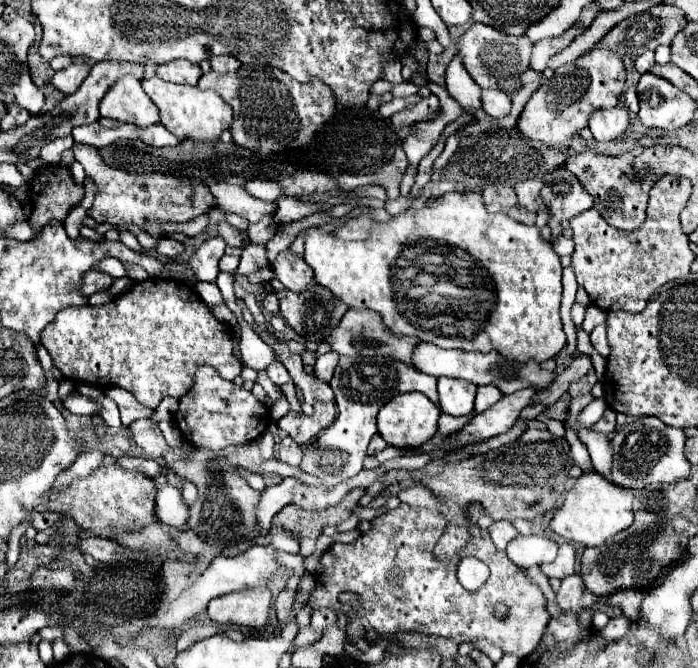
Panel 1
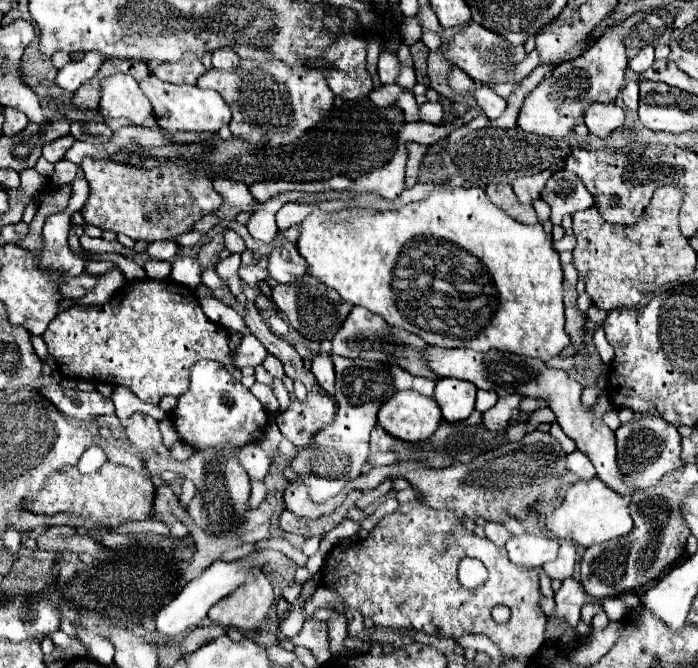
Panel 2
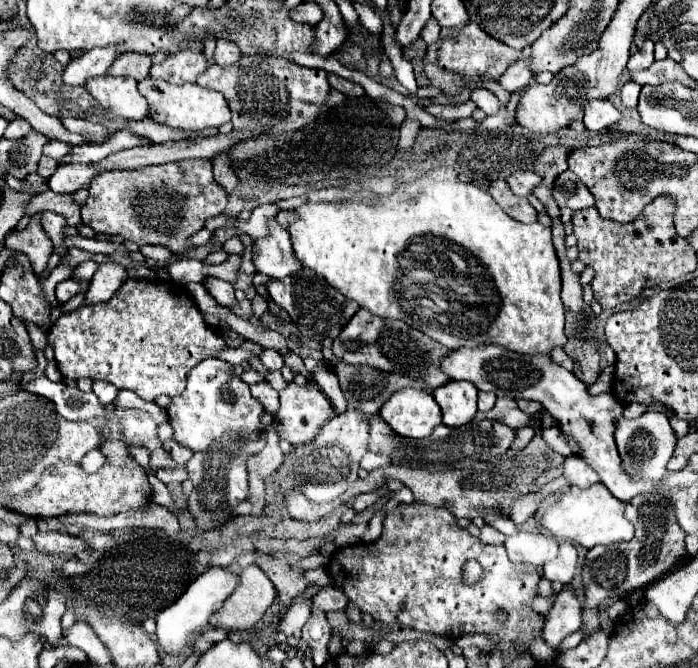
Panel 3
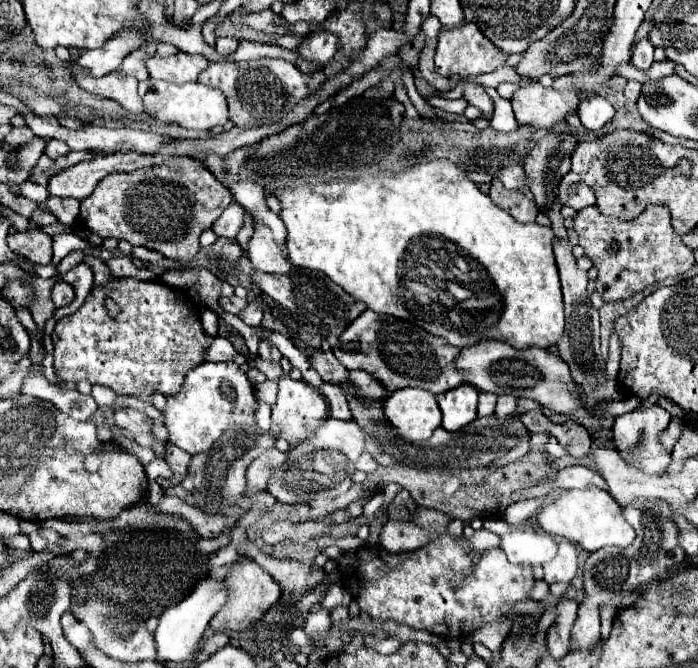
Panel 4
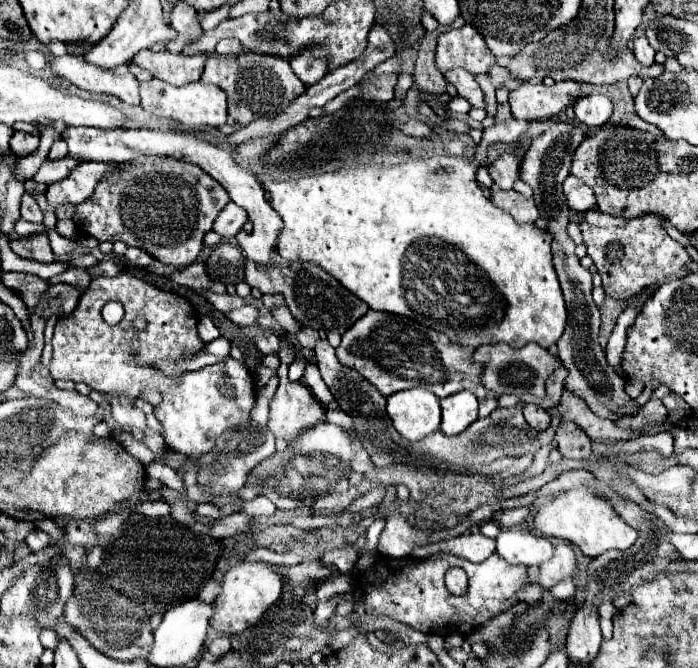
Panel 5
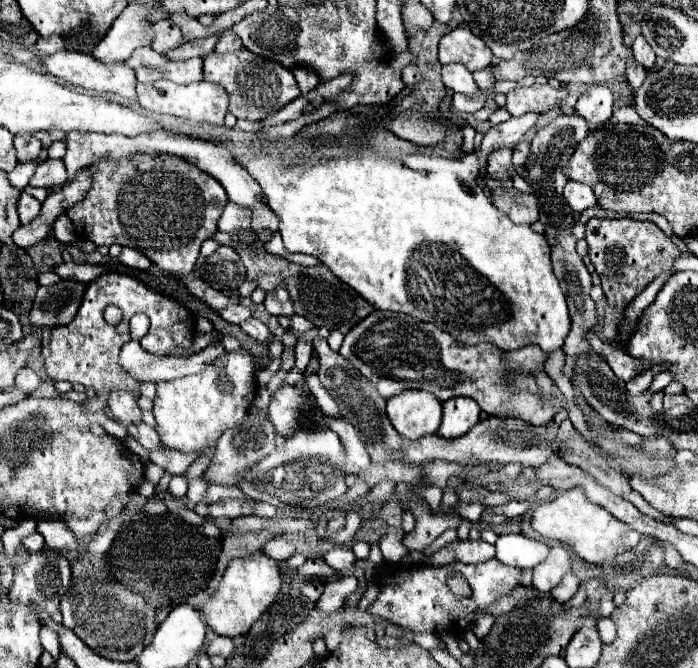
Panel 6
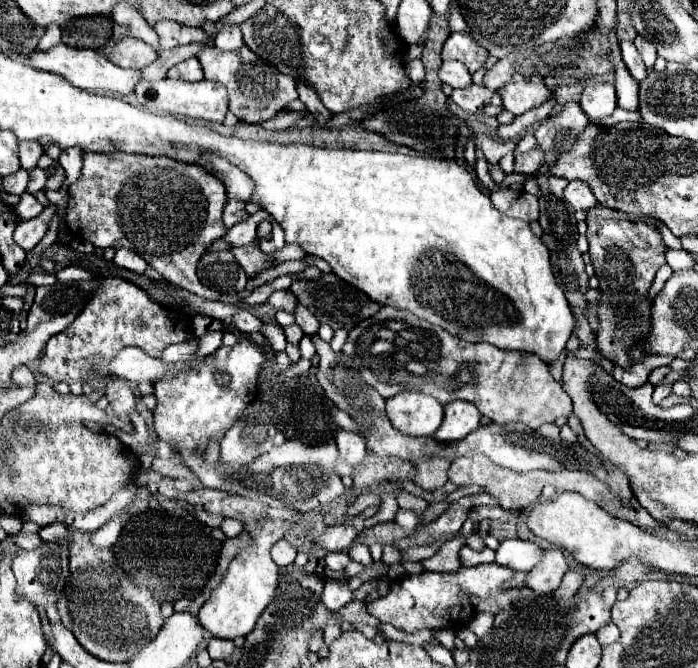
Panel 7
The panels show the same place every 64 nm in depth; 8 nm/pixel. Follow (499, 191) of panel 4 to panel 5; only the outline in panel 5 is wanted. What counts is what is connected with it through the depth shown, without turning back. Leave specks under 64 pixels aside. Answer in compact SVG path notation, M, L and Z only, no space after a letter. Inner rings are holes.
M492 184L492 188L490 188L490 200L498 208L506 210L520 224L524 224L524 222L536 222L536 218L538 218L538 208L536 208L534 200L532 198L524 198L516 190L502 190L498 184Z

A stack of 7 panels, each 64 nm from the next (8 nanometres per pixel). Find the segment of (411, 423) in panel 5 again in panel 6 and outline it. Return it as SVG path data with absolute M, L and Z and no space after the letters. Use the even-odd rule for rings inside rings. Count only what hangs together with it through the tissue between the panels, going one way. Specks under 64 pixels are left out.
M406 390L388 398L386 412L392 426L410 440L436 434L442 420L440 402L424 390Z

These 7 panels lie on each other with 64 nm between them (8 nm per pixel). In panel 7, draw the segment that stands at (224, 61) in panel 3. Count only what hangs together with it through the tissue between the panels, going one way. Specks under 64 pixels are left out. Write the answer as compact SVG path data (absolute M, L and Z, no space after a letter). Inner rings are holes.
M226 26L222 28L216 38L214 38L214 46L218 50L238 50L244 46L242 42L242 32L238 26Z

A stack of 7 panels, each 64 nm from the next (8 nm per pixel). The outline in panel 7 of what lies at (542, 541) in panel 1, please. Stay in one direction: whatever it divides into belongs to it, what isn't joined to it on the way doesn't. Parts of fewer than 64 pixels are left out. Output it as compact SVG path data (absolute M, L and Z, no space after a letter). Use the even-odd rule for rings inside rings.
M508 538L502 540L496 550L496 562L502 566L508 566L512 570L530 572L544 556L544 550L528 540L520 538Z

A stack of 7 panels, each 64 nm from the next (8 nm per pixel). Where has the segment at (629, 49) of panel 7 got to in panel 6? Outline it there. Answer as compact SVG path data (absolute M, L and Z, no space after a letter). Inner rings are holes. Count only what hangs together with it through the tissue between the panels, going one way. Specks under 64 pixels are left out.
M630 64L628 72L626 72L626 80L628 80L630 88L634 88L634 92L642 86L644 78L646 78L646 70L642 66L638 66L638 64Z

